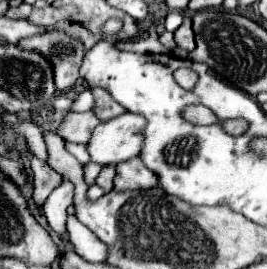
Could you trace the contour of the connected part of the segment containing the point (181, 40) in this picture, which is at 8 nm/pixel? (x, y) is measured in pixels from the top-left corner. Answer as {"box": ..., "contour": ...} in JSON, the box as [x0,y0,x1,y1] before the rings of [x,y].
{"box":[174,16,194,52],"contour":[[[184,16],[182,26],[174,32],[174,40],[176,40],[178,48],[182,48],[186,52],[194,50],[194,34],[192,34],[192,20],[190,20],[190,16]]]}

